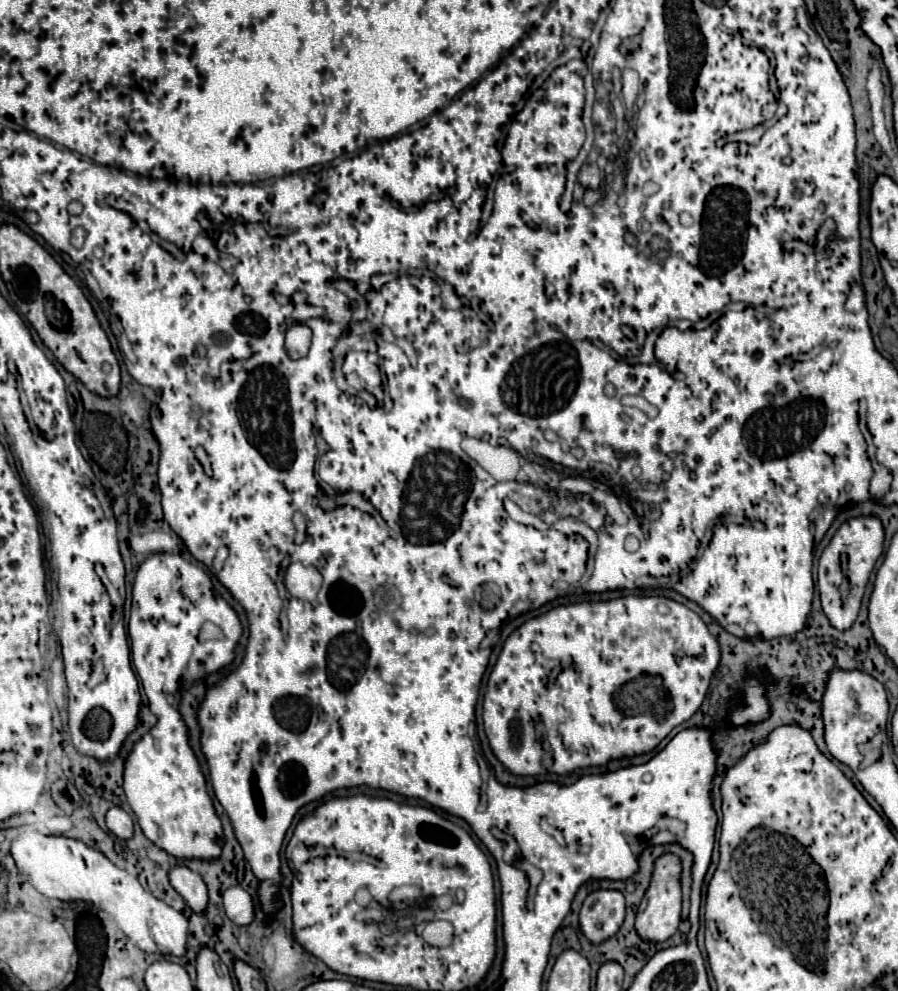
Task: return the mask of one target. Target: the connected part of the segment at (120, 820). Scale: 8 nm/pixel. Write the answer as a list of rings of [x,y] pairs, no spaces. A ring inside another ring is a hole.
[[[112,807],[106,813],[106,827],[118,837],[118,839],[130,839],[134,835],[132,817],[122,807]]]

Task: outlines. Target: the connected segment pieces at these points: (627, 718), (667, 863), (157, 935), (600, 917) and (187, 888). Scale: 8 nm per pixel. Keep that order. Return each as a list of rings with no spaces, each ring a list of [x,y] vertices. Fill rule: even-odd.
[[[624,595],[608,601],[558,605],[548,613],[528,619],[506,639],[488,677],[488,689],[483,699],[486,737],[496,757],[516,775],[538,775],[544,757],[548,761],[546,769],[564,775],[580,767],[606,765],[610,759],[642,755],[652,751],[676,725],[698,711],[718,661],[720,649],[706,623],[692,609],[668,597]],[[660,601],[670,607],[668,615],[656,611]],[[646,675],[660,675],[668,691],[670,713],[664,721],[656,721],[650,709],[644,715],[618,713],[612,703],[612,695],[624,683]]]
[[[664,853],[654,861],[652,881],[646,889],[640,909],[636,913],[636,931],[646,941],[666,941],[674,935],[674,931],[680,925],[680,901],[682,901],[682,889],[680,889],[680,873],[682,863],[676,855]]]
[[[22,833],[12,839],[10,855],[14,857],[18,871],[26,875],[28,883],[44,897],[60,901],[78,899],[98,905],[114,917],[126,937],[130,937],[142,951],[176,957],[182,957],[186,953],[186,917],[168,907],[164,901],[156,899],[152,893],[144,891],[136,877],[128,875],[124,869],[118,869],[100,851],[88,847],[86,843],[60,835]]]
[[[614,889],[592,891],[580,909],[580,927],[592,943],[612,937],[624,923],[624,895]]]
[[[178,865],[170,871],[172,887],[184,897],[190,909],[202,913],[208,905],[208,889],[198,873],[188,869],[186,865]]]

